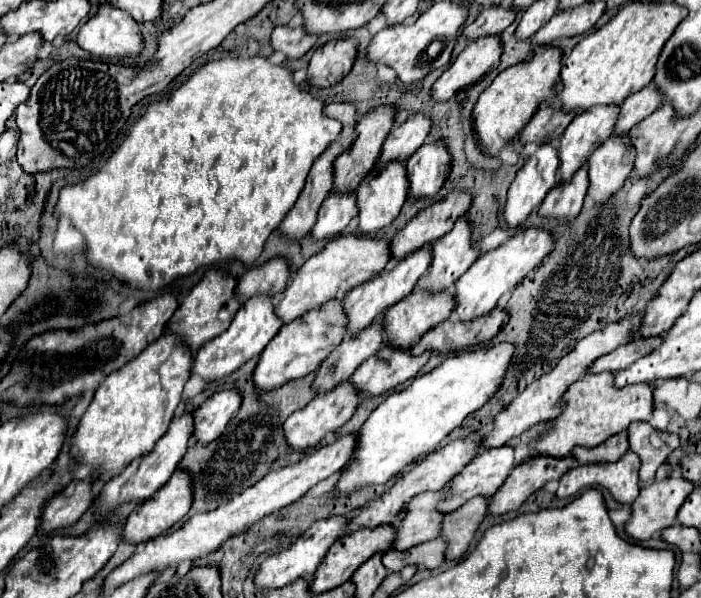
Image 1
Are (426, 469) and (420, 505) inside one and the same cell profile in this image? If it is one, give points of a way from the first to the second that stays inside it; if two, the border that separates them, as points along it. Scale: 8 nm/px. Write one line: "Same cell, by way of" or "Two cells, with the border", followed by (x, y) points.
Two cells, with the border (397, 527), (406, 516), (406, 505), (409, 505), (409, 502), (415, 496), (428, 491), (439, 491), (447, 488)

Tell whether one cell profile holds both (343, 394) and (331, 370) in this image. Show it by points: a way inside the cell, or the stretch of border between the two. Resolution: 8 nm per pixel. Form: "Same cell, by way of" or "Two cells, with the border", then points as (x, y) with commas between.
Two cells, with the border (316, 395), (325, 395), (327, 392), (331, 392), (331, 390), (337, 388), (339, 384), (342, 384), (346, 381), (350, 381)

